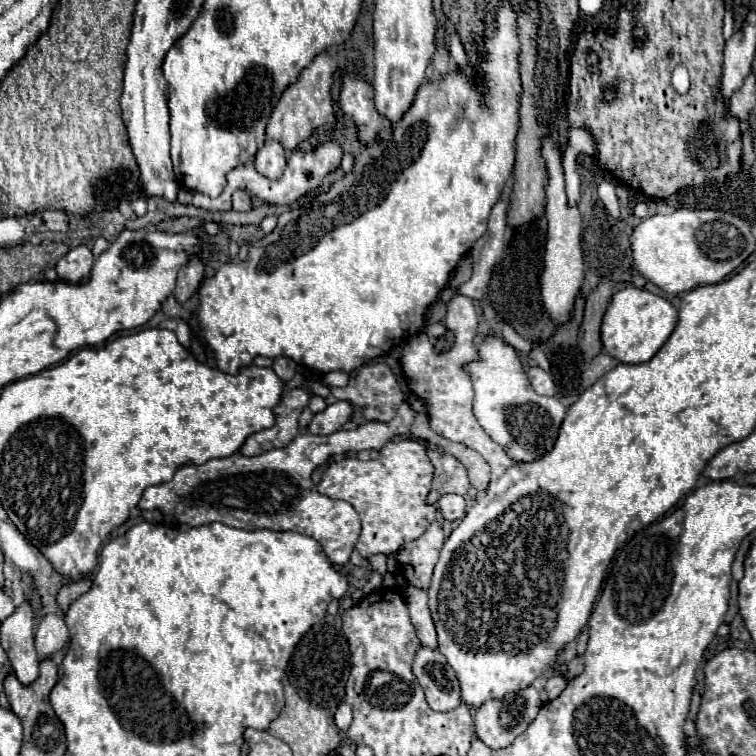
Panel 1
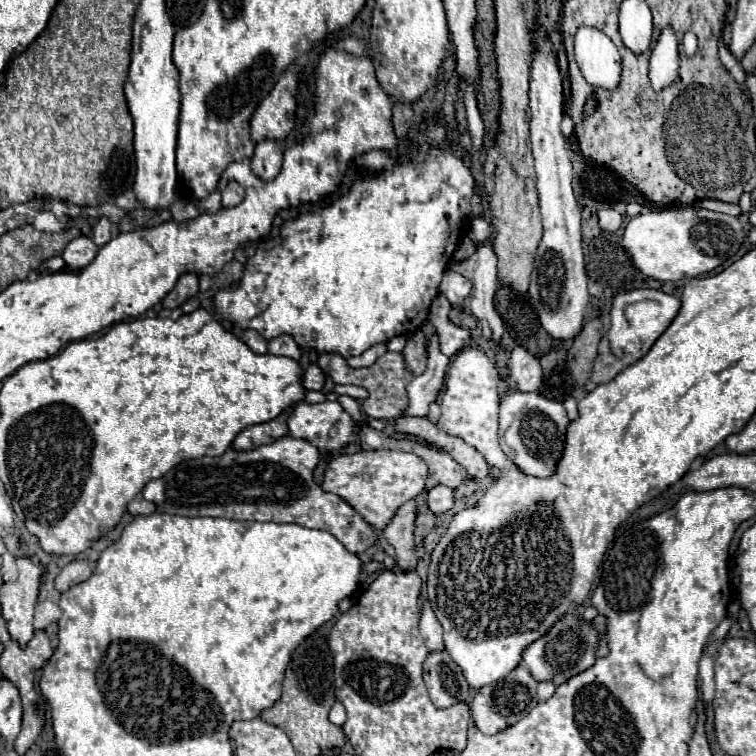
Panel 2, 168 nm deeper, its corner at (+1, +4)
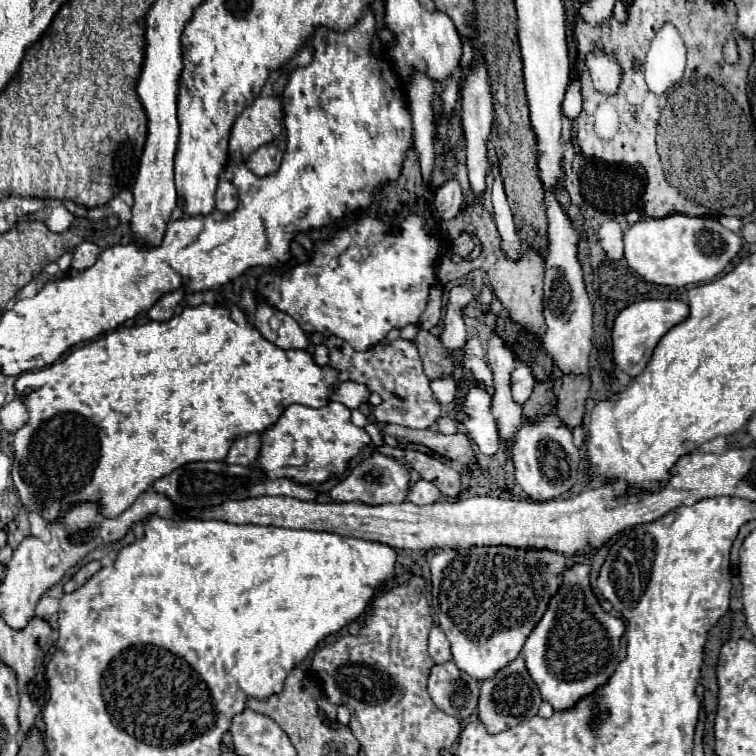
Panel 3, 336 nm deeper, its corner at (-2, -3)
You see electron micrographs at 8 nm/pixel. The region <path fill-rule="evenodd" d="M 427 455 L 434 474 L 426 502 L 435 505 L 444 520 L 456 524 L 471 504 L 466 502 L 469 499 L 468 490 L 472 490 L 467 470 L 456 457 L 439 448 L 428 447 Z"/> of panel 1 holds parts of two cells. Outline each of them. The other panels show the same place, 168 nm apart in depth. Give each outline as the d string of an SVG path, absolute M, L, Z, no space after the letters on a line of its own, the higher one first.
M428 447L427 455L434 468L430 492L426 498L428 505L435 505L444 494L468 496L468 490L471 492L472 487L463 464L439 448Z
M444 494L437 500L435 507L439 509L439 514L443 516L444 520L449 520L456 524L470 507L471 502L466 502L468 499L468 496L459 494Z

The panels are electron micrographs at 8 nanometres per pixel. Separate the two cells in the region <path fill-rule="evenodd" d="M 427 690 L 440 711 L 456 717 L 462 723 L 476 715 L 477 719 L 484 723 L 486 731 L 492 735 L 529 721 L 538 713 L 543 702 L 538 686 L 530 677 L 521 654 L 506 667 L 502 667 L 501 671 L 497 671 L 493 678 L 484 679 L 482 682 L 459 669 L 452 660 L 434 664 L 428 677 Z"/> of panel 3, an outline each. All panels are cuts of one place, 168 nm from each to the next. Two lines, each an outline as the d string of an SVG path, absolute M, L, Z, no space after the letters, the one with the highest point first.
M518 654L518 658L502 667L493 678L481 682L476 717L484 723L488 733L495 735L532 719L542 702L538 686L530 677L521 654Z
M452 660L434 664L427 682L434 705L462 723L476 715L480 686L481 682L459 669Z

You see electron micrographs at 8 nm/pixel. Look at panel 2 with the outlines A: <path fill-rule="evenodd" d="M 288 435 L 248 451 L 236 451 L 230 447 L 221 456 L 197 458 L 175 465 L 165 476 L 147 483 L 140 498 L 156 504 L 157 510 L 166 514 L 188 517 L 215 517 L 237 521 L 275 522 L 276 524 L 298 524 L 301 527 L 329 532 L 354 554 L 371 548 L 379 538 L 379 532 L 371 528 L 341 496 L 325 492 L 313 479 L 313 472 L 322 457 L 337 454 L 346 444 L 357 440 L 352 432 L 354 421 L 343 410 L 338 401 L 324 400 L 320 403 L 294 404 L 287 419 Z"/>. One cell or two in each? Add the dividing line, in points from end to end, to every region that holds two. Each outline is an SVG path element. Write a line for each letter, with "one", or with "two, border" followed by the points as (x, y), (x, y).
A: two, border (287, 435), (308, 439), (321, 452), (322, 456)

